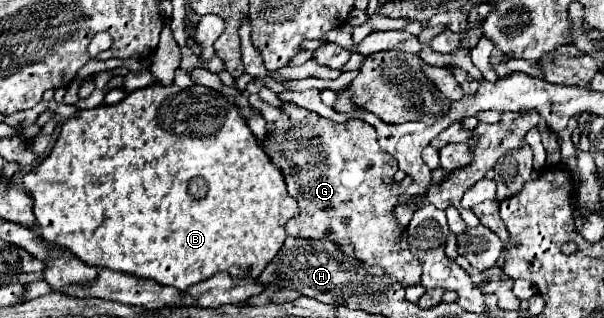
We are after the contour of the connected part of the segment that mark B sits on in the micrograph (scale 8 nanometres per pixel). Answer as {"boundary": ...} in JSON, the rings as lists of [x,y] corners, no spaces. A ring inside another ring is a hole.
{"boundary":[[[153,84],[153,86],[131,92],[125,100],[121,100],[115,106],[99,106],[93,110],[81,110],[79,116],[69,118],[61,126],[59,140],[55,142],[51,154],[35,170],[23,176],[23,186],[33,196],[33,202],[35,202],[33,212],[37,216],[43,240],[61,244],[63,248],[71,250],[79,260],[83,260],[87,266],[103,266],[109,270],[121,270],[127,274],[135,274],[139,278],[151,278],[157,284],[173,286],[177,290],[183,290],[195,282],[207,280],[215,272],[229,272],[231,278],[243,278],[251,270],[251,278],[259,278],[263,268],[273,260],[273,256],[281,250],[287,238],[287,232],[285,232],[287,220],[299,214],[297,200],[287,194],[281,172],[265,156],[263,146],[253,136],[251,128],[247,126],[245,118],[239,114],[237,106],[229,102],[229,98],[225,98],[223,94],[207,86],[193,86],[193,88],[181,90],[175,84],[173,86]],[[191,180],[207,180],[207,192],[203,192],[203,196],[191,196]]]}

